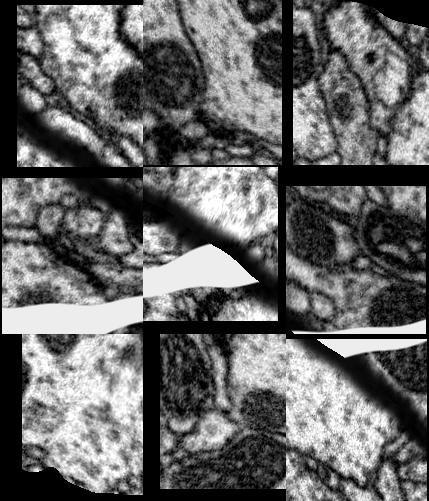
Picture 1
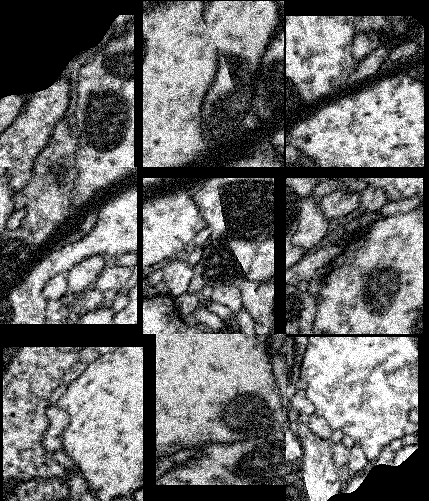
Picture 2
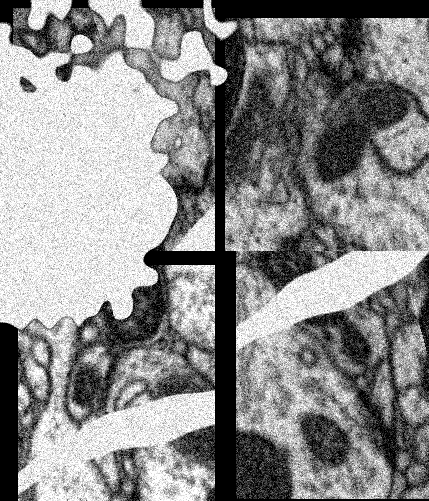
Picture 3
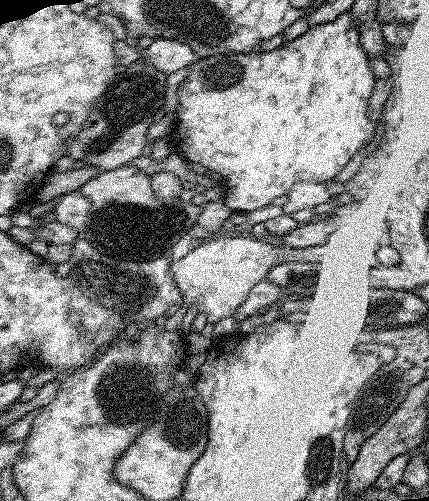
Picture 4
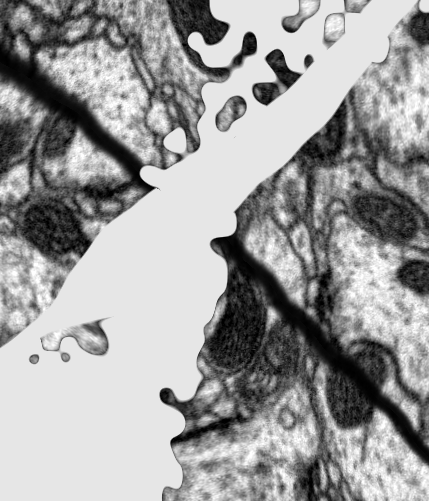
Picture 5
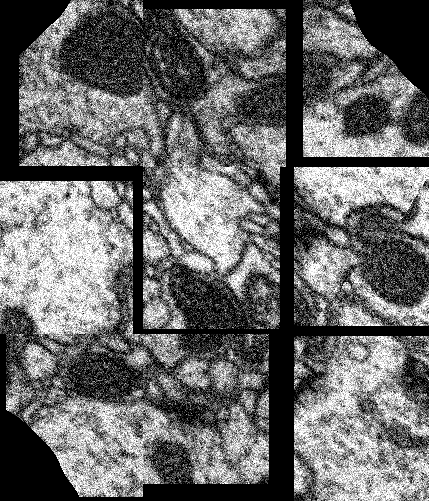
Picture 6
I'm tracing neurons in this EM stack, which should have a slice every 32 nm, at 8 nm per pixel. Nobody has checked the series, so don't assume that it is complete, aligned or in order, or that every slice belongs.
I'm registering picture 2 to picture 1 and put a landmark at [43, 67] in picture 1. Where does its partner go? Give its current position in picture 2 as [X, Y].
[354, 65]

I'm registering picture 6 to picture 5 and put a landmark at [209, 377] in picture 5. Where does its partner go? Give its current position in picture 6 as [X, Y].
[212, 367]

